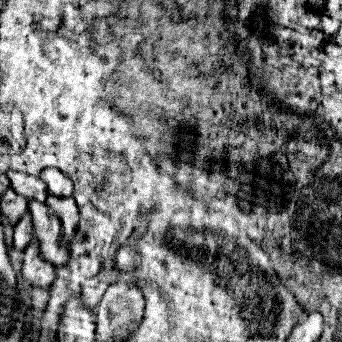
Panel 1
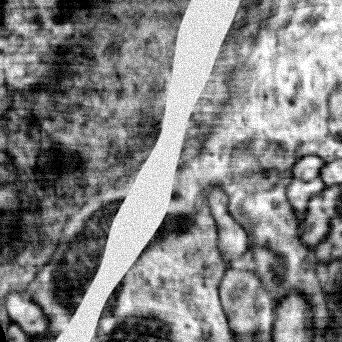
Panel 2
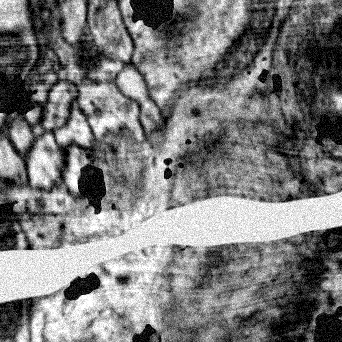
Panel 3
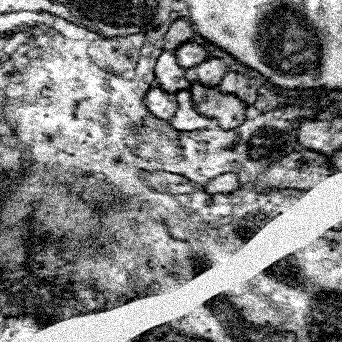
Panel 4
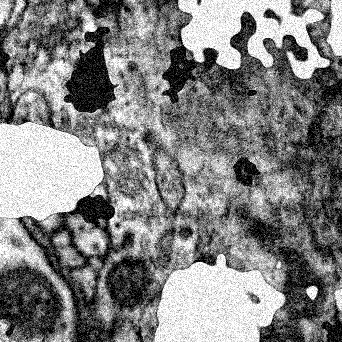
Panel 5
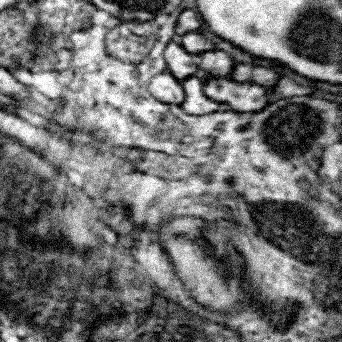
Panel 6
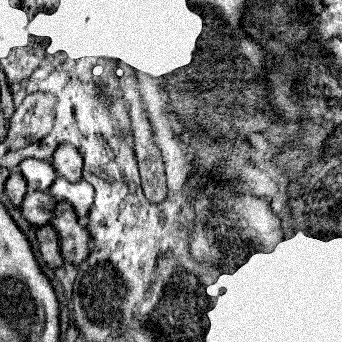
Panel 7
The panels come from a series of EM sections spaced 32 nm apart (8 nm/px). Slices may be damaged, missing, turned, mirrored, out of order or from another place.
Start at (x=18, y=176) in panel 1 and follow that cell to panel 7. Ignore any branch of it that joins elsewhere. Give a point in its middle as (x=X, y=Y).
(x=38, y=174)

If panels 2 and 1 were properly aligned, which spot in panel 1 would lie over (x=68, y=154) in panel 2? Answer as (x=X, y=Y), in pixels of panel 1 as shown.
(x=261, y=168)

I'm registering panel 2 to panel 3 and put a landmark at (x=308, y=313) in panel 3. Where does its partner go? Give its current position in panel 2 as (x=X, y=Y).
(x=65, y=11)

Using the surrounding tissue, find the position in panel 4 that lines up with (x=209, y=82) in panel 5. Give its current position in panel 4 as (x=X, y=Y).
(x=64, y=215)

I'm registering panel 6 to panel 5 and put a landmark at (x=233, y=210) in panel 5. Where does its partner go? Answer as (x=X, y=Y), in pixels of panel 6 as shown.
(x=198, y=224)

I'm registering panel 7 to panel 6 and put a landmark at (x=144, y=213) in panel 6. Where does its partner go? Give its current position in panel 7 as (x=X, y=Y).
(x=199, y=172)

